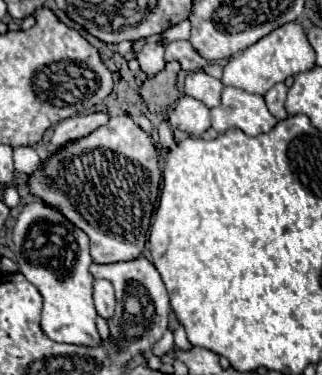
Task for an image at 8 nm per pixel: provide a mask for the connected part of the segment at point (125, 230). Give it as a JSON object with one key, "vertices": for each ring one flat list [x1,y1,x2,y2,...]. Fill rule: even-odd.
{"vertices":[[130,116,110,118,108,124,100,126,86,138,66,146,62,152,46,158,44,166,36,170,28,184,34,196,42,198,46,204,58,208,72,224,82,228,90,238,90,254,96,264,116,264,126,260,136,260,142,256,148,236,150,218,154,212,154,202,158,198,160,186,158,154,152,138,132,122]]}

